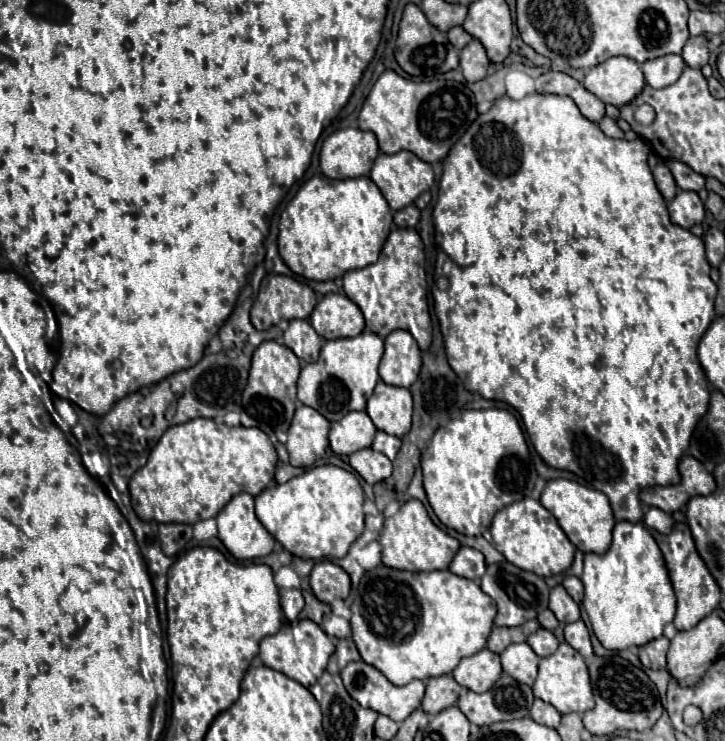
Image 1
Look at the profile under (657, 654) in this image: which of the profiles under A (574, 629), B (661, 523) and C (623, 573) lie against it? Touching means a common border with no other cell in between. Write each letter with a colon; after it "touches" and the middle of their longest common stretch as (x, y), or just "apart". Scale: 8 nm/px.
A: apart
B: apart
C: touches (649, 641)

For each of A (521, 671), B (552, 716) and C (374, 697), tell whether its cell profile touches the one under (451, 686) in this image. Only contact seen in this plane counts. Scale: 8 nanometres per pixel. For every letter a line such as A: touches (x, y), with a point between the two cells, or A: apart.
A: apart
B: apart
C: touches (424, 694)

